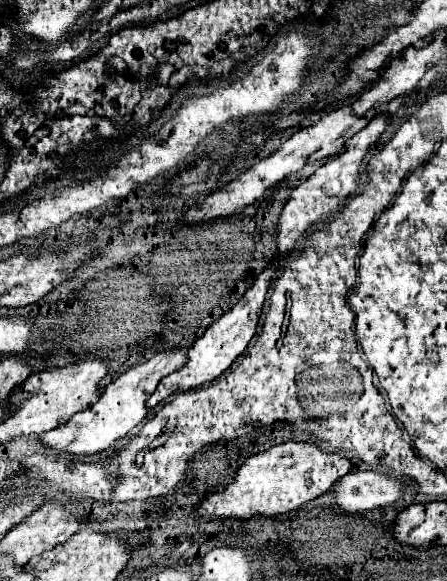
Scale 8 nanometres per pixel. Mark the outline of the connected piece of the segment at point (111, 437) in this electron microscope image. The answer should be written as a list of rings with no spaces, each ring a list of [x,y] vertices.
[[[189,347],[159,351],[149,361],[131,367],[121,377],[117,377],[113,383],[109,383],[101,391],[101,395],[95,403],[91,403],[87,409],[75,413],[67,423],[55,427],[53,431],[43,433],[41,441],[47,443],[49,447],[53,447],[55,451],[75,453],[75,455],[95,455],[99,451],[107,451],[117,439],[131,433],[147,417],[147,413],[149,413],[149,409],[145,405],[147,399],[153,395],[157,383],[165,375],[171,375],[179,367],[185,367],[187,351],[189,351]]]

